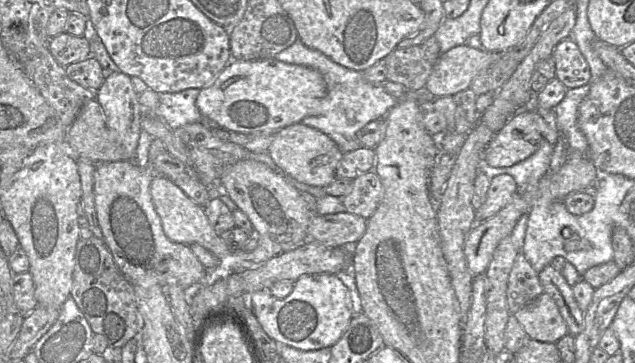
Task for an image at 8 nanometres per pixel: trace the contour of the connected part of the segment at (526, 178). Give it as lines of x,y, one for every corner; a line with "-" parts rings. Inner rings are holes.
544,138
536,152
525,160
509,167
490,167
482,160
482,168
489,179
500,174
512,176
520,190
536,186
550,172
550,160
553,146

